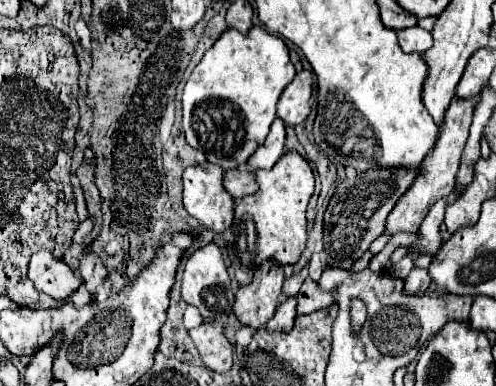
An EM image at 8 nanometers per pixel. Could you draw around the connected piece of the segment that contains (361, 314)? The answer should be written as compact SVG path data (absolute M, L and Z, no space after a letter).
M351 299L351 329L357 333L357 331L361 331L361 327L363 327L363 323L365 323L365 319L367 319L367 309L365 309L365 305L359 301L359 299Z

